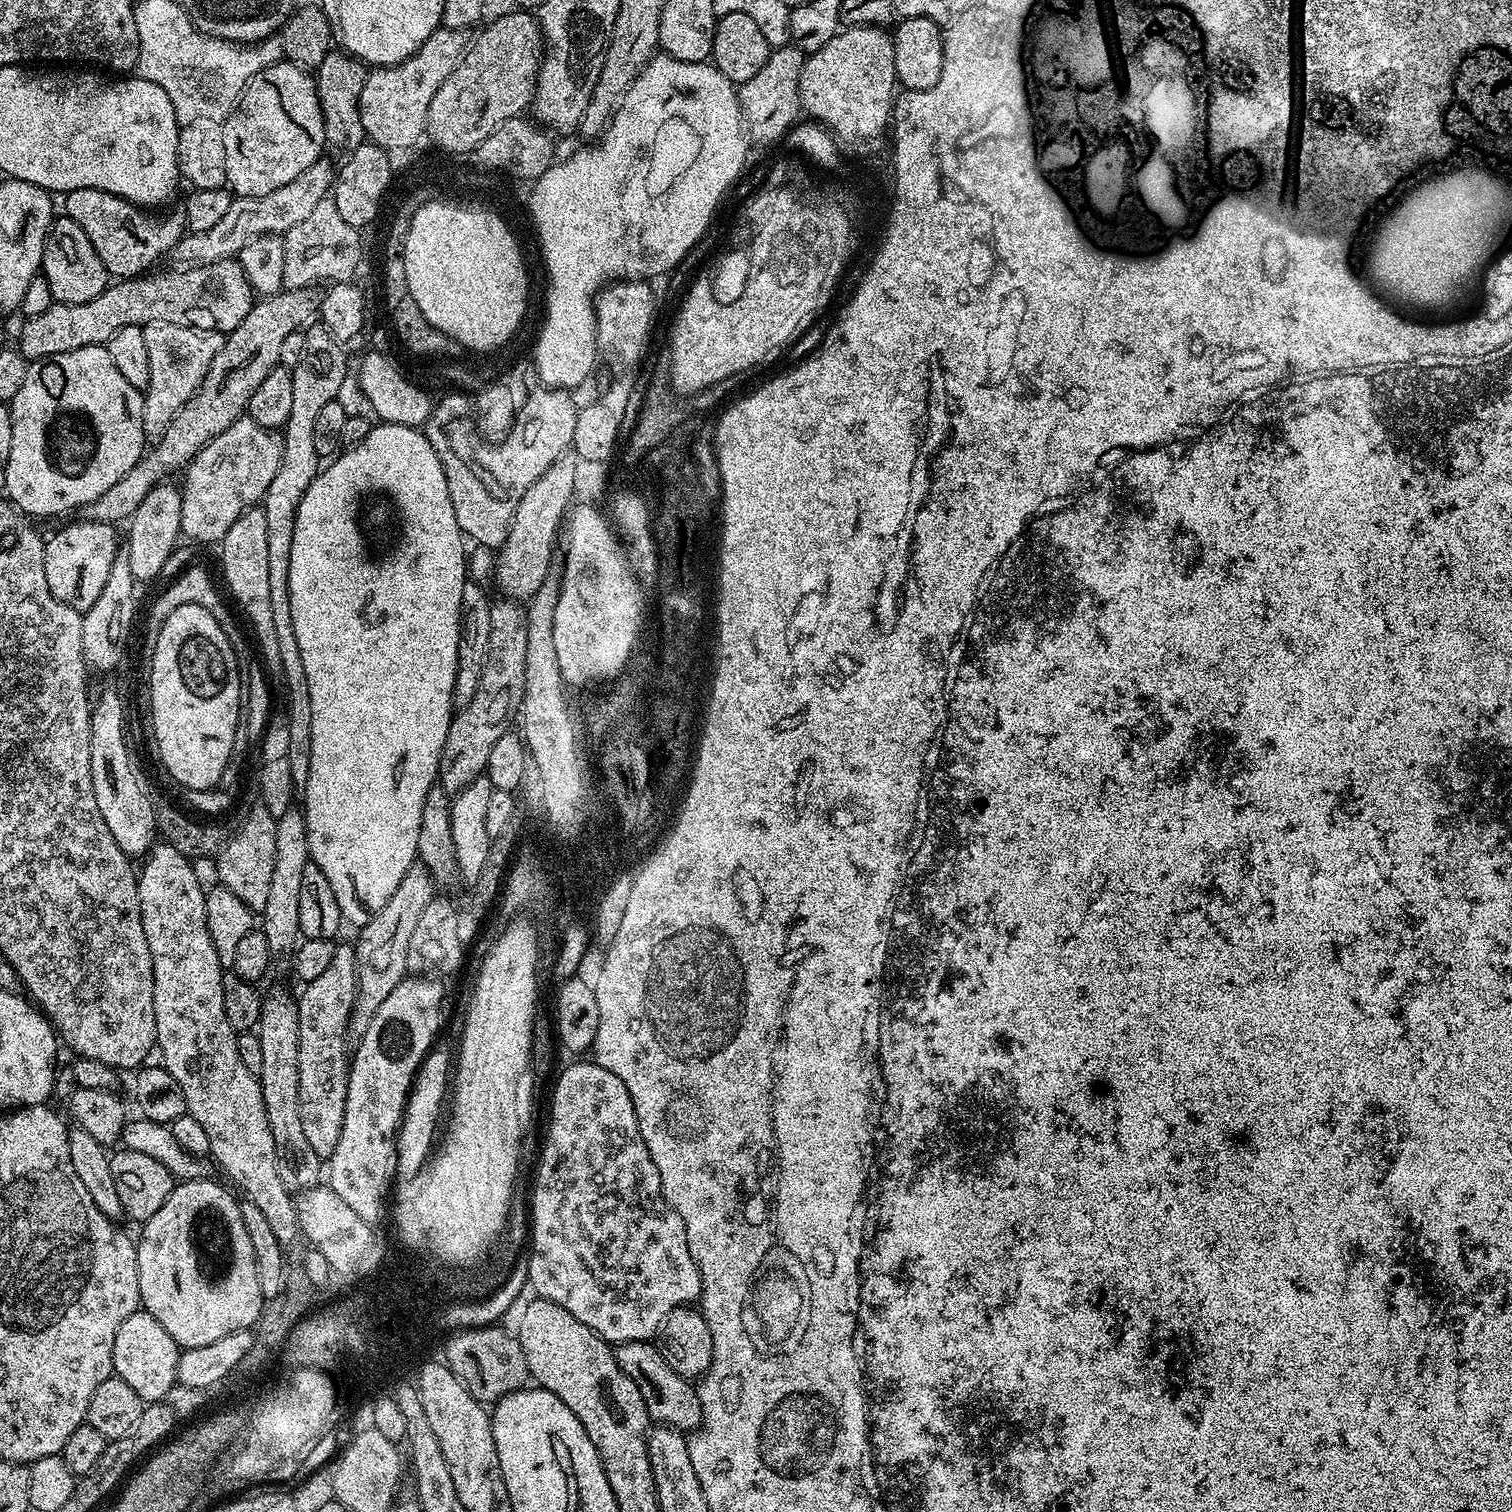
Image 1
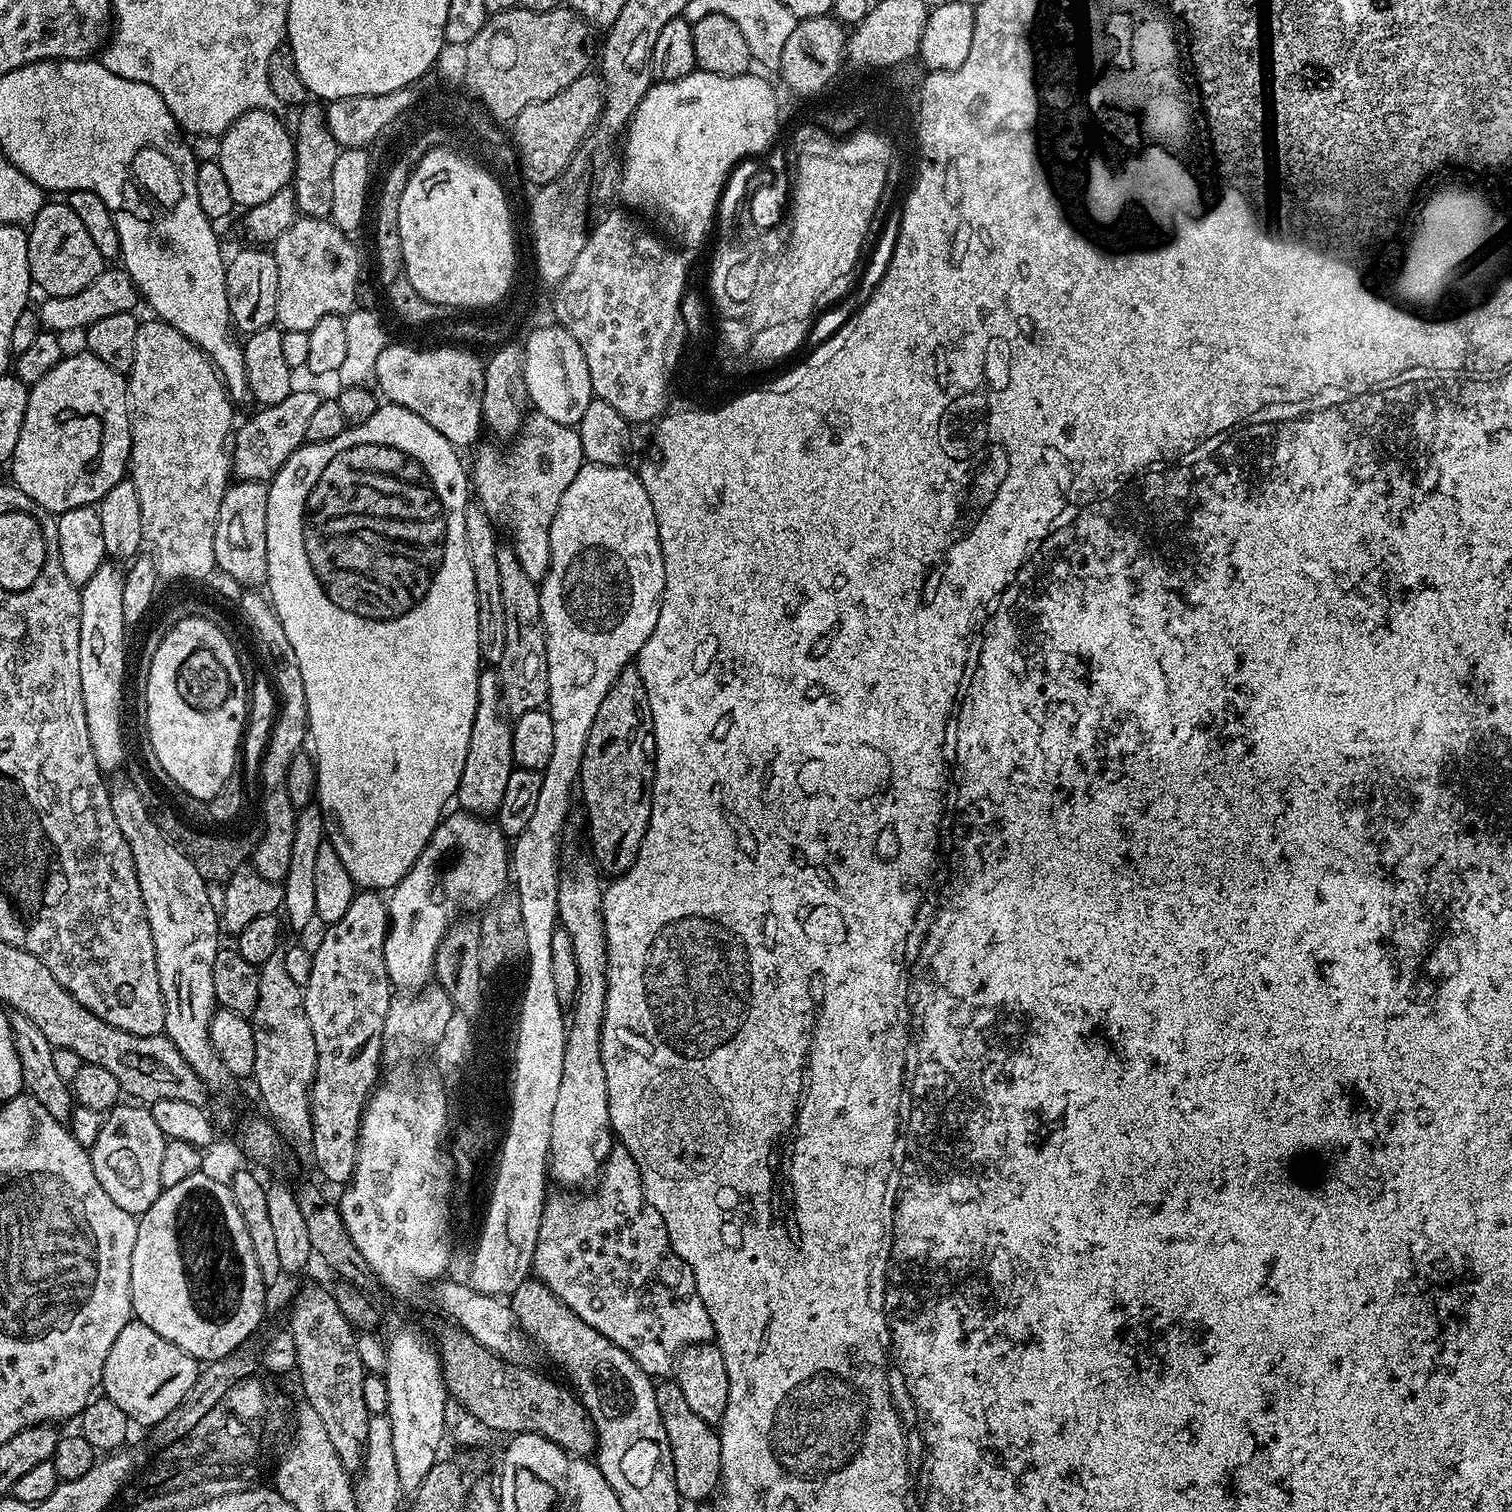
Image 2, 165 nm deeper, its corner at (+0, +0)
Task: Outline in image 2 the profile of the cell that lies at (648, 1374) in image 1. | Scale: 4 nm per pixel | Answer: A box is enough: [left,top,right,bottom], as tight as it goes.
[656,1378,722,1500]

